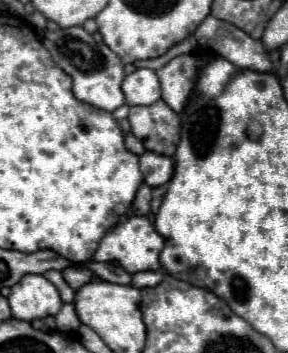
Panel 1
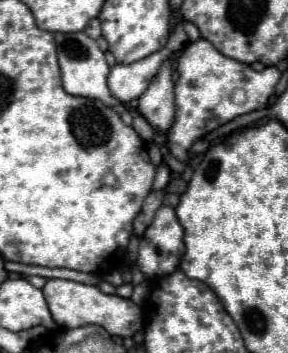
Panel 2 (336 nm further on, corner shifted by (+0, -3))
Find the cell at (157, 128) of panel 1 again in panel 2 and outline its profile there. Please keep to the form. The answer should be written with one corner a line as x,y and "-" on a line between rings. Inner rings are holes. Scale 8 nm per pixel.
160,164
160,166
158,166
158,170
156,170
154,190
160,190
160,188
164,188
164,186
168,184
168,180
170,180
170,168
168,168
168,164

